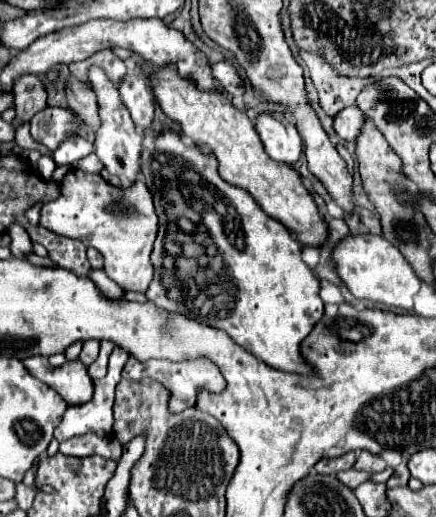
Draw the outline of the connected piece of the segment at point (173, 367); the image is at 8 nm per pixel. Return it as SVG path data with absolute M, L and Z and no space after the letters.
M129 358L123 368L123 378L139 382L145 376L159 380L169 390L169 394L173 394L169 398L169 410L173 410L173 412L183 412L185 408L193 406L199 388L207 388L209 392L221 392L225 388L225 380L223 380L219 368L207 358L197 358L197 360L187 360L187 362L163 362L163 360L137 362L135 358Z

